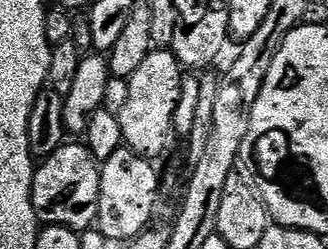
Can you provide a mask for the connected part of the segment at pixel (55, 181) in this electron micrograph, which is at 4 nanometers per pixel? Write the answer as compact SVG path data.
M66 141L50 156L43 158L34 168L32 181L32 205L39 224L71 227L79 233L86 233L90 226L93 228L98 222L101 176L99 160L82 141Z

